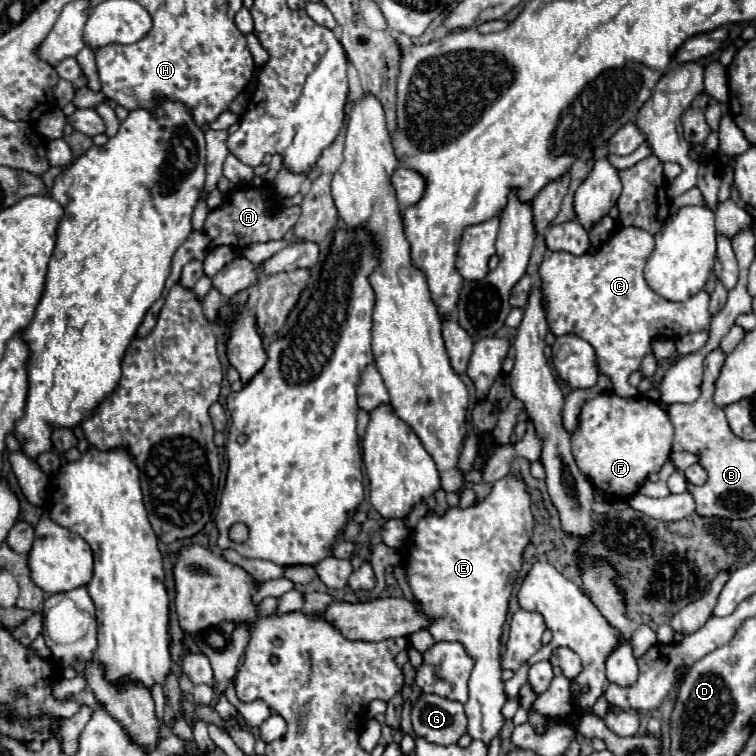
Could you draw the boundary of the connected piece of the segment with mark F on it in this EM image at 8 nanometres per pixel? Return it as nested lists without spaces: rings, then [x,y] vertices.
[[[612,391],[600,393],[584,405],[580,427],[572,437],[572,453],[580,471],[606,499],[628,499],[652,471],[660,471],[670,455],[672,425],[668,413],[652,399],[622,399]]]

